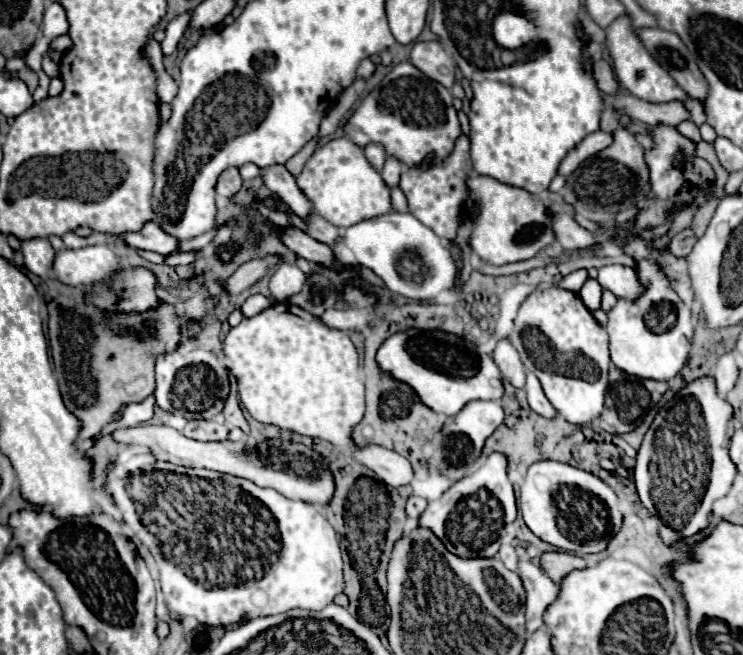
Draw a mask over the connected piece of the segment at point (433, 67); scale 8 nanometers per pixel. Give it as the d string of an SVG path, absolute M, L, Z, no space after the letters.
M416 42L410 54L410 62L428 78L440 82L446 88L452 88L456 64L440 42Z

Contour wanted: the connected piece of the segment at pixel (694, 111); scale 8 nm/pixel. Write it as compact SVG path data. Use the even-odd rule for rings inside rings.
M684 100L684 104L686 104L686 108L690 108L692 122L700 126L700 124L704 122L704 118L706 118L706 112L704 112L704 106L702 106L702 102L698 102L698 100Z

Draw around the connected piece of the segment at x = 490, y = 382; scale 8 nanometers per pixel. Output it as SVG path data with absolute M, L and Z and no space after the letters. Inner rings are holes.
M418 328L398 332L384 340L376 354L378 366L390 372L396 380L410 384L420 400L438 414L454 416L472 400L498 400L504 394L498 366L488 354L480 354L472 342L442 330L420 334Z

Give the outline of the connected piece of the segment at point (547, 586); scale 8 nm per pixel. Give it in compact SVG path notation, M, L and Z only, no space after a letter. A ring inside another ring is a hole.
M530 560L518 562L518 574L526 590L526 632L542 628L542 614L558 596L558 586L542 572L540 566Z

